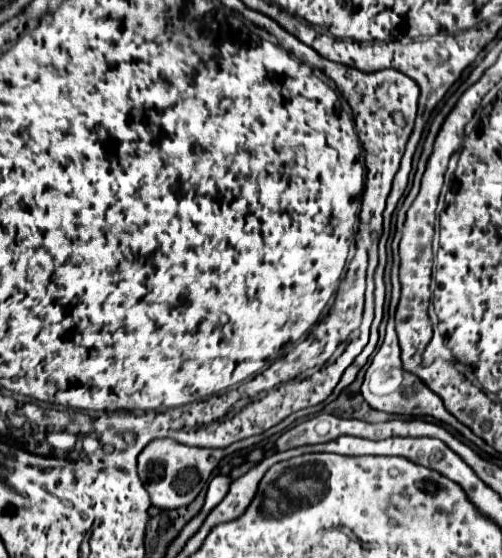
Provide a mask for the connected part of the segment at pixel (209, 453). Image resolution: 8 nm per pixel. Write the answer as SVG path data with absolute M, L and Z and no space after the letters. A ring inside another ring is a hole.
M155 439L151 441L141 453L139 453L139 479L145 485L147 493L151 495L151 503L161 509L177 509L183 505L189 505L205 487L211 471L217 467L217 463L227 457L229 453L237 453L243 449L251 449L261 439L247 439L233 443L227 449L201 449L201 447L189 447L183 443L177 443L175 439Z

